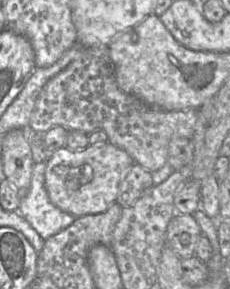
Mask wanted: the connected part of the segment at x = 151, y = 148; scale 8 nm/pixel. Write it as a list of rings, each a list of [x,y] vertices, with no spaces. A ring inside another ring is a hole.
[[[109,46],[88,47],[84,53],[65,69],[52,77],[41,89],[30,116],[29,127],[37,132],[62,126],[68,131],[82,131],[90,134],[103,130],[108,142],[124,150],[135,162],[151,173],[156,172],[167,163],[168,147],[173,137],[193,138],[199,118],[199,109],[190,108],[181,111],[167,111],[151,107],[133,95],[119,89],[116,82],[115,67],[110,57]]]

